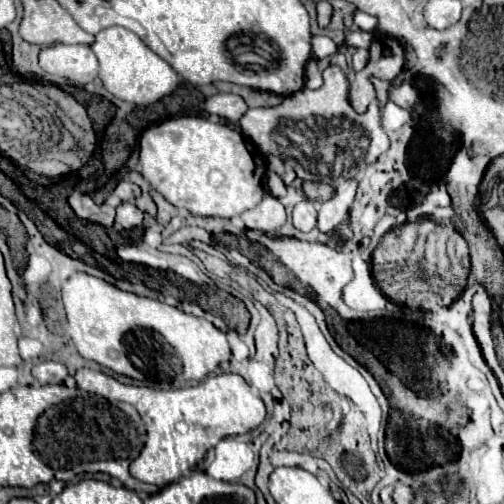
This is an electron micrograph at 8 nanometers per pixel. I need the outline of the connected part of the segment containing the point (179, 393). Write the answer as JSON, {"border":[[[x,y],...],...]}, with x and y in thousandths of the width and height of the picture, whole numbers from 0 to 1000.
{"border":[[[159,732],[147,752],[167,776],[202,784],[214,796],[246,796],[270,808],[270,815],[290,839],[294,871],[274,911],[262,915],[258,938],[274,954],[302,958],[313,966],[357,950],[369,935],[397,919],[409,895],[421,891],[437,871],[452,863],[484,863],[496,851],[508,851],[528,827],[524,796],[496,776],[492,760],[476,744],[464,740],[421,744],[389,768],[345,776],[246,764],[234,752],[190,732]]]}

